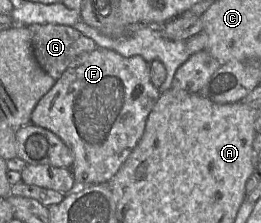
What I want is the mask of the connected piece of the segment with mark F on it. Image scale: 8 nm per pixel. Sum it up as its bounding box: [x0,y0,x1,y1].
[31,47,160,185]

